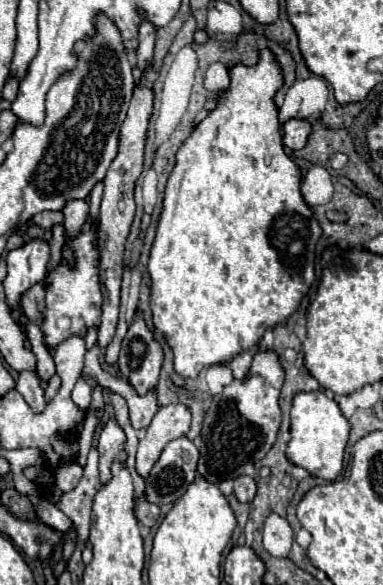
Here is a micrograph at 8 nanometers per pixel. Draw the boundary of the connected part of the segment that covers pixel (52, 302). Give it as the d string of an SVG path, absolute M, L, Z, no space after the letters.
M87 218L81 226L79 234L65 240L65 246L73 252L73 262L61 258L61 262L45 274L43 288L45 288L45 308L43 318L39 322L47 348L53 352L57 346L71 338L81 336L85 338L87 330L99 326L101 314L101 286L99 286L99 264L101 264L101 250L99 250L99 220Z

